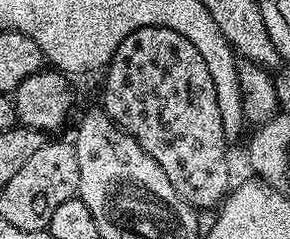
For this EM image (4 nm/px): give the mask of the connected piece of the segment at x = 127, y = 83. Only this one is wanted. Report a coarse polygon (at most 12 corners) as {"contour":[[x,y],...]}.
{"contour":[[137,28],[103,111],[199,212],[233,186],[213,76],[181,32]]}

